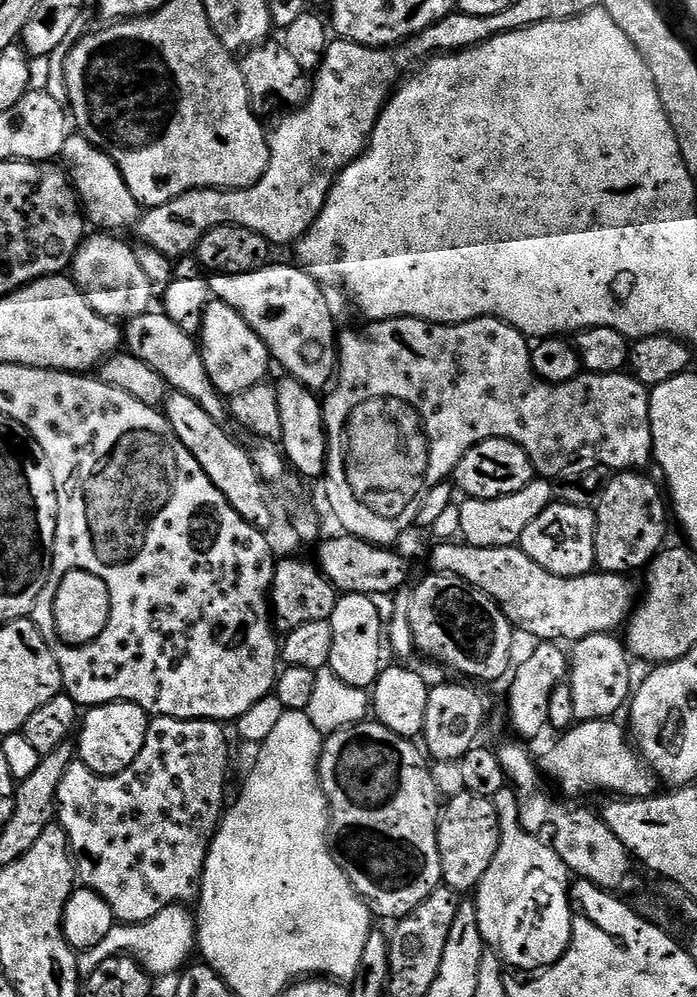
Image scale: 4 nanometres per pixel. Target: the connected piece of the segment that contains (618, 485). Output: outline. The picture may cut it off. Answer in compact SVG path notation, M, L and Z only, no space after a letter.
M620 470L613 475L610 486L595 505L596 514L596 568L602 572L633 574L647 569L653 556L665 547L668 516L664 513L666 496L660 488L640 470Z

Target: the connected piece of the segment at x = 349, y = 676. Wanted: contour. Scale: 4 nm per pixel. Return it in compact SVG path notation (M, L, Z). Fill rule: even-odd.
M350 592L341 595L334 606L331 618L334 630L334 642L330 645L330 658L328 667L342 682L355 688L371 689L380 677L382 663L380 664L380 639L385 639L386 628L381 622L380 608L373 597L364 595L363 592Z

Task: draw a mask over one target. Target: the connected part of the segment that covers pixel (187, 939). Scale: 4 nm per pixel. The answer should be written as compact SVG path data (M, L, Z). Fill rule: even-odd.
M174 903L168 908L163 908L145 924L120 924L112 928L110 934L106 934L106 938L98 942L98 946L79 953L78 959L81 973L90 974L112 956L127 954L139 960L144 971L153 977L168 976L171 972L179 973L189 963L188 955L195 953L197 948L195 915L191 911L188 913L179 903Z

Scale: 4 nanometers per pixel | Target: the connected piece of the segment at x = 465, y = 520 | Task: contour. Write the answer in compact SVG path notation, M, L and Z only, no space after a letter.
M534 478L522 490L506 494L502 498L489 500L465 499L459 505L461 526L459 535L463 543L473 544L479 548L510 548L519 545L522 534L542 510L554 503L554 484L548 478Z

